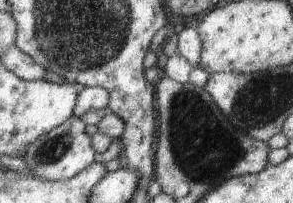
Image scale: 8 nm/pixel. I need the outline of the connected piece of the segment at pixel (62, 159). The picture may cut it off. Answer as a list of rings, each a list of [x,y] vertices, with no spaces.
[[[72,116],[32,141],[24,149],[21,159],[31,170],[30,175],[34,175],[35,178],[44,181],[66,181],[92,165],[95,162],[94,157],[96,151],[92,147],[90,135],[86,133],[86,124],[82,119]]]

